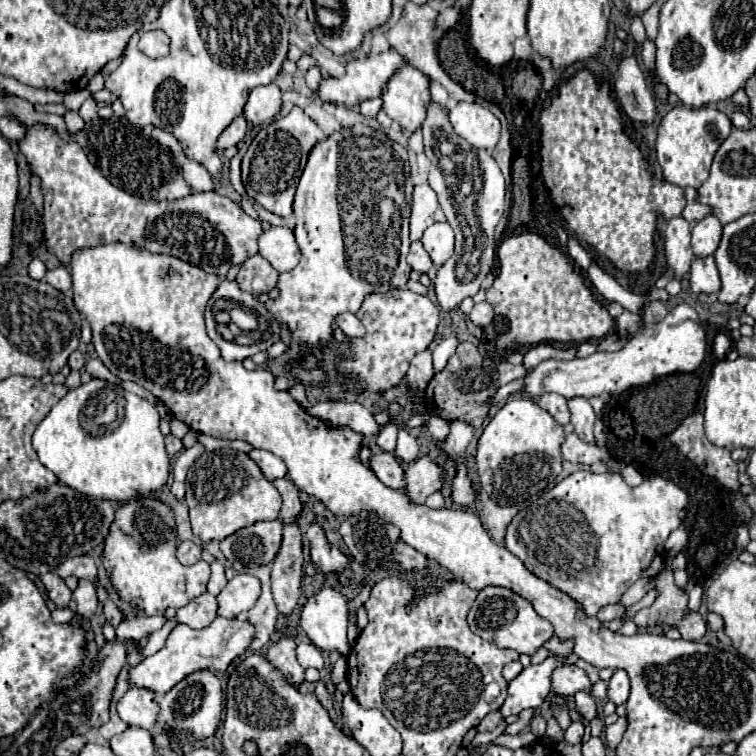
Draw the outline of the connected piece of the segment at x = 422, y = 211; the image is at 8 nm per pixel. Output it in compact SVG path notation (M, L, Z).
M428 184L414 188L414 200L412 200L412 216L410 216L410 240L418 242L424 234L424 230L434 224L432 216L438 208L438 200L434 190Z

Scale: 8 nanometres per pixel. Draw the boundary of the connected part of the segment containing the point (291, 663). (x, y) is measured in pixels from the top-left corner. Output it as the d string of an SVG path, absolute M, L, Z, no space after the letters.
M284 634L268 648L268 662L284 672L284 676L292 682L292 686L298 686L304 682L304 668L296 660L296 642L292 636Z

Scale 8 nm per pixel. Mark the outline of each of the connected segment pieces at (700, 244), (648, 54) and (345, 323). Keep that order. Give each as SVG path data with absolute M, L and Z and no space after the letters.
M706 216L692 228L692 248L696 258L706 258L716 252L716 246L720 244L722 226L716 222L716 218Z
M644 40L642 44L642 50L640 50L640 56L642 56L642 62L646 68L654 68L654 52L656 52L656 46L652 40Z
M352 312L340 314L340 316L336 318L336 326L338 326L338 328L340 328L347 336L352 338L362 337L366 332L362 322L360 322Z

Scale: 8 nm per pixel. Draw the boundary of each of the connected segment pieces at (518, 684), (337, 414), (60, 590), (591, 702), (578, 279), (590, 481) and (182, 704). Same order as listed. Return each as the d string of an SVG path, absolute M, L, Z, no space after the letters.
M556 636L548 640L548 650L552 650L552 658L544 660L538 666L524 668L510 684L506 702L500 708L502 718L506 720L512 714L520 714L526 708L538 708L546 696L550 694L550 674L556 666L562 666L562 658L572 648L572 642L560 642Z
M322 402L306 410L314 418L330 424L330 426L350 426L350 430L372 436L378 432L378 424L374 416L358 402Z
M54 572L42 574L40 580L42 580L42 584L46 586L46 590L48 590L48 598L56 604L56 608L66 608L68 602L70 602L72 592L66 588L64 580L62 580L58 574L54 574Z
M578 690L578 692L574 694L574 702L576 702L576 708L580 710L580 714L586 716L588 720L592 720L592 718L596 716L596 700L594 700L588 692Z
M524 232L506 238L498 248L500 272L496 282L486 292L486 300L494 312L508 318L508 332L496 342L496 350L512 350L518 344L564 344L576 346L586 340L600 340L614 328L610 314L596 302L592 292L584 286L584 278L574 270L566 256L552 248L538 234Z
M578 470L558 482L552 490L542 494L526 510L518 512L512 518L506 530L506 548L518 556L524 566L538 578L558 586L558 590L568 592L576 602L580 602L588 616L596 616L602 606L620 602L620 596L644 576L654 578L664 564L662 546L672 530L680 526L678 512L686 506L688 496L670 480L660 476L646 478L640 486L632 488L624 482L620 474L604 472L594 474L590 470Z
M198 670L180 680L170 692L160 698L160 722L176 722L180 730L190 730L194 738L208 738L216 732L222 714L222 688L212 670Z

